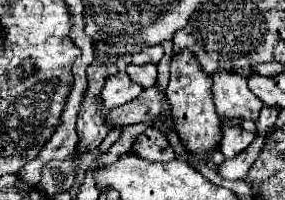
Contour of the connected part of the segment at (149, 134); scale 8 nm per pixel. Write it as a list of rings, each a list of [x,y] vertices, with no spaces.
[[[147,128],[133,144],[139,158],[145,158],[149,162],[171,162],[175,158],[173,148],[169,146],[167,138],[153,128]]]

